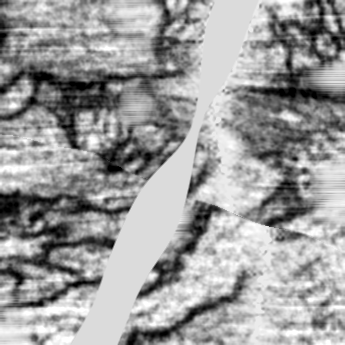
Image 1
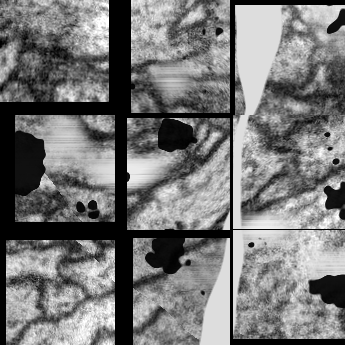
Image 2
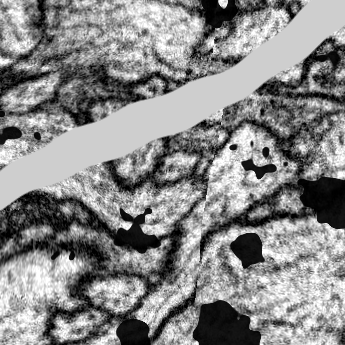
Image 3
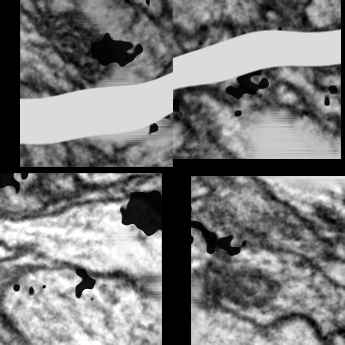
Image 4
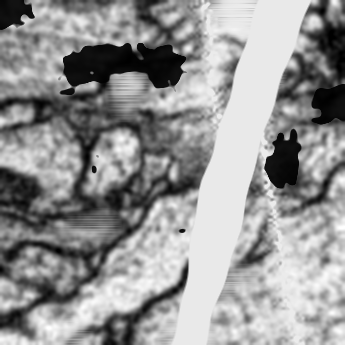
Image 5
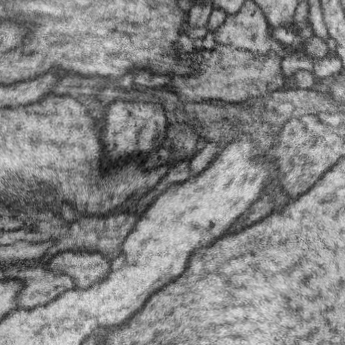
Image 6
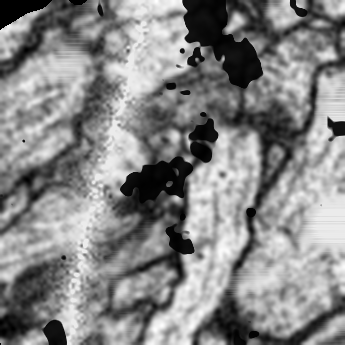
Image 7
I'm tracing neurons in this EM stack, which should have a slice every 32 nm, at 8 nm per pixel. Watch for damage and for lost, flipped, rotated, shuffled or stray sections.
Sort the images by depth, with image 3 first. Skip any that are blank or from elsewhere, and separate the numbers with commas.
3, 2, 1, 6, 7, 5, 4

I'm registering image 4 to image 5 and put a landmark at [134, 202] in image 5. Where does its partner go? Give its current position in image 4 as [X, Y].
[128, 187]

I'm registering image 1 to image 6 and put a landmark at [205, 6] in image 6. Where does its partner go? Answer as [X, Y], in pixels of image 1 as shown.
[179, 1]

